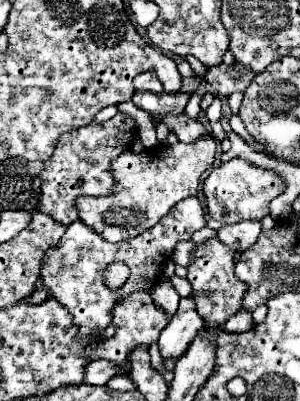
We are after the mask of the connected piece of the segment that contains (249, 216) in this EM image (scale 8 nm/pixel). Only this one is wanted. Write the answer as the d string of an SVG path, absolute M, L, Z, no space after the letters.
M232 158L214 168L204 180L204 196L208 214L222 224L236 224L240 220L262 220L268 216L268 204L284 190L284 180L274 172L262 170L242 158Z

